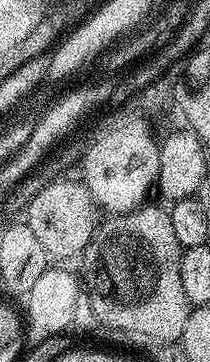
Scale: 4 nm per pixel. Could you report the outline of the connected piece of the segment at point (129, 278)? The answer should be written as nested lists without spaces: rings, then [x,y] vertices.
[[[144,204],[127,214],[108,217],[108,222],[107,219],[100,221],[95,235],[81,255],[81,286],[100,327],[108,326],[111,330],[144,338],[148,344],[178,343],[185,332],[185,320],[189,320],[193,309],[181,285],[181,256],[184,249],[177,244],[170,213],[162,205],[151,205]]]

